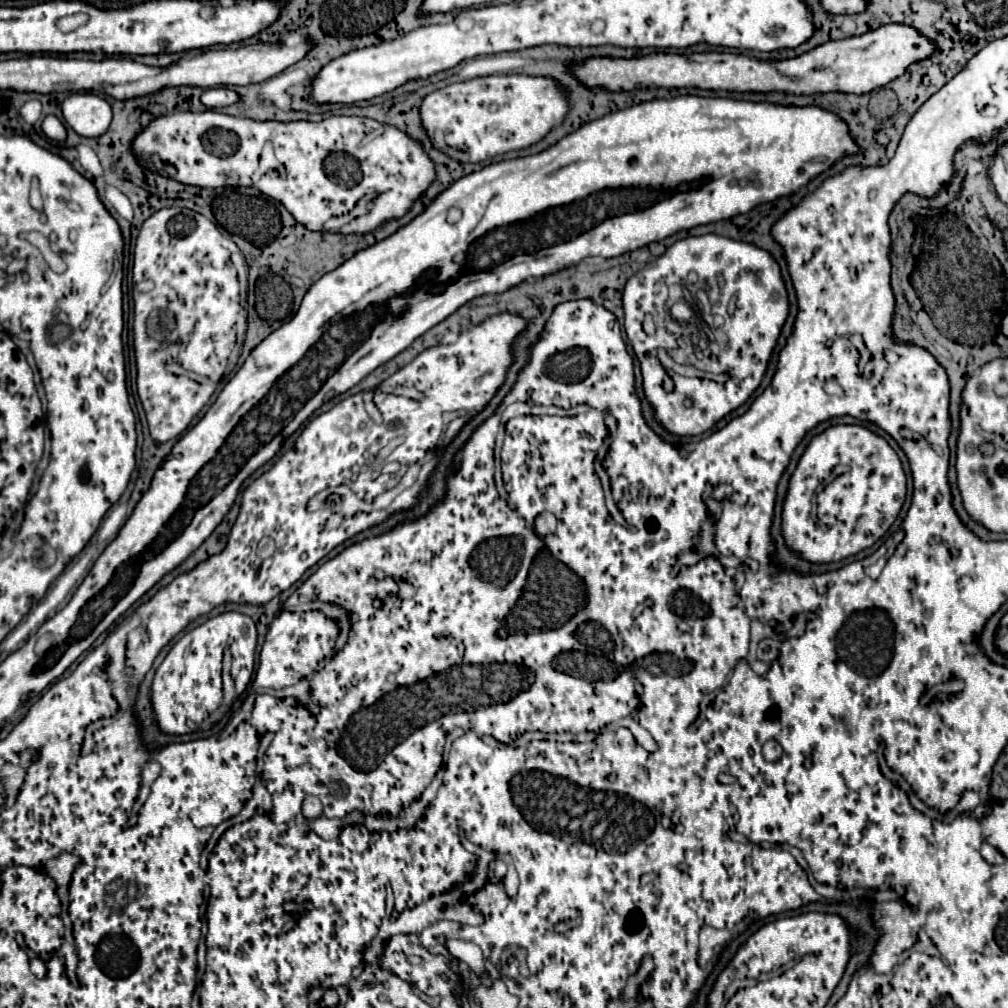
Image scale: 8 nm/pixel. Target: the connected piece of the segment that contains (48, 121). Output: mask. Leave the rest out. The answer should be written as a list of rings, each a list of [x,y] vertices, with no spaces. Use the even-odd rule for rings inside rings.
[[[47,116],[42,122],[41,129],[42,132],[45,132],[45,136],[47,136],[49,140],[56,141],[57,143],[64,142],[67,137],[63,122],[55,118],[55,116]]]

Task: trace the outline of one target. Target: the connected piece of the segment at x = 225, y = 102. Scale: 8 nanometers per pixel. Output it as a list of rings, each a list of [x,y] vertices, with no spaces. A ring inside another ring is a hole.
[[[209,88],[201,94],[201,102],[207,108],[223,108],[223,106],[229,106],[237,100],[239,100],[239,96],[227,88]]]

